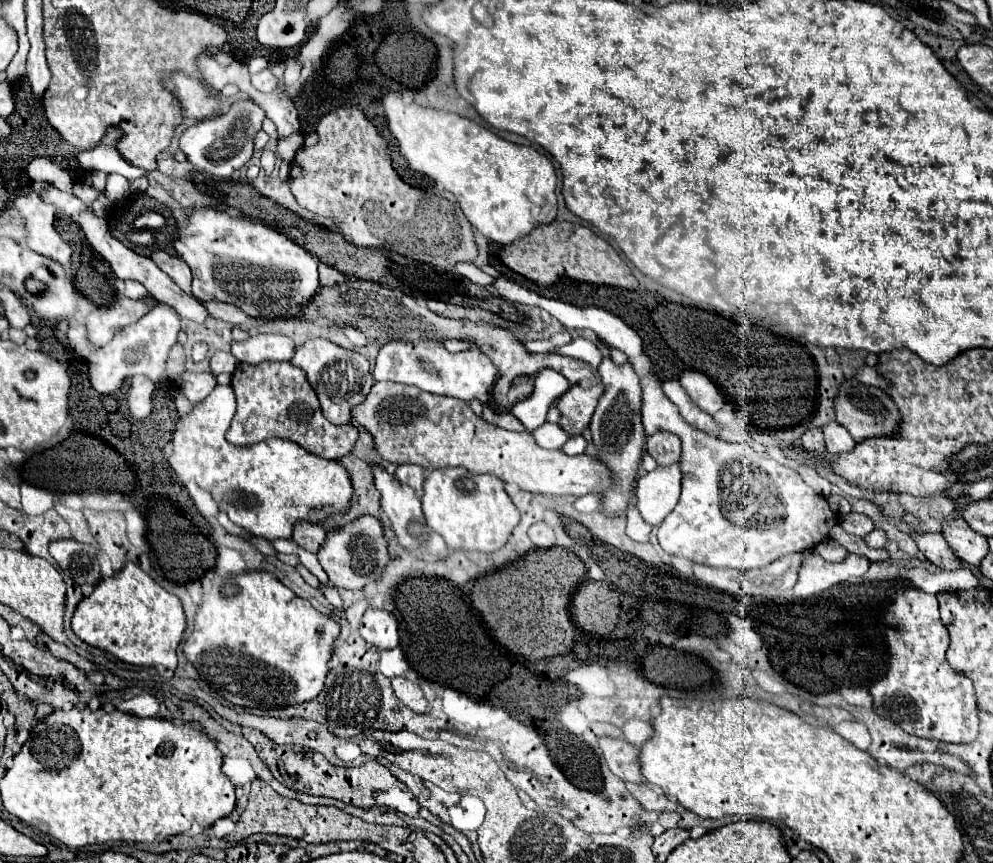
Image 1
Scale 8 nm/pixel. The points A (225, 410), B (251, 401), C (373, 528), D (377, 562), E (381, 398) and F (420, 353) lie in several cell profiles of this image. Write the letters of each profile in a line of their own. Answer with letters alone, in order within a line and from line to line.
A
B
C D
E
F

